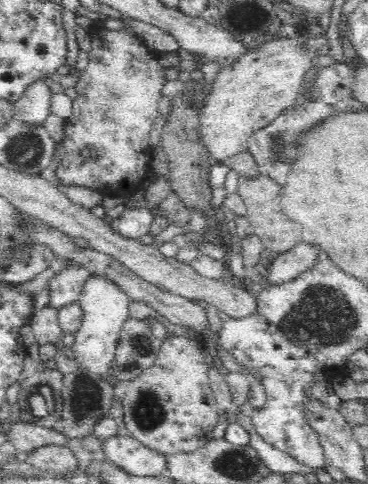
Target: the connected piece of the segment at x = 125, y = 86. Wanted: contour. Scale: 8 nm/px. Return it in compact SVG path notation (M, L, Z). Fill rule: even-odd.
M97 23L92 26L90 32L93 35L92 50L88 53L89 63L82 72L79 81L76 83L75 90L78 96L73 100L73 107L71 108L71 115L65 118L64 123L64 137L63 137L63 151L61 163L55 170L57 178L63 183L69 185L87 186L92 190L103 193L105 196L119 195L121 197L134 196L144 182L148 182L152 178L151 170L151 146L150 146L150 130L152 130L152 124L159 115L158 102L162 96L161 90L167 81L163 71L165 68L161 66L158 60L154 60L154 56L150 53L151 50L142 43L142 40L135 35L134 32L129 30L113 31L106 29L104 25Z

